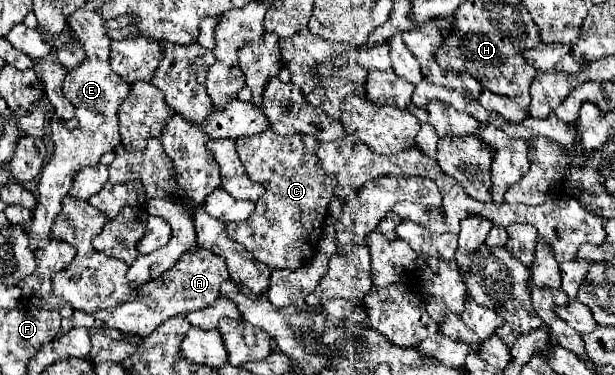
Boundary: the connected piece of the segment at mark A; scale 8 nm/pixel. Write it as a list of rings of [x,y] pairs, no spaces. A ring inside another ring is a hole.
[[[194,246],[188,254],[182,254],[180,260],[176,262],[176,266],[166,270],[160,278],[136,288],[134,296],[128,302],[122,302],[108,310],[96,310],[92,314],[74,310],[72,318],[62,318],[62,332],[82,326],[82,328],[90,328],[90,330],[116,328],[124,334],[146,336],[154,328],[158,328],[164,320],[168,320],[176,314],[188,314],[194,310],[202,310],[202,308],[212,306],[216,300],[224,298],[224,294],[220,292],[220,284],[224,280],[228,280],[228,270],[226,270],[224,258],[218,258],[210,250],[202,250],[200,246]]]

